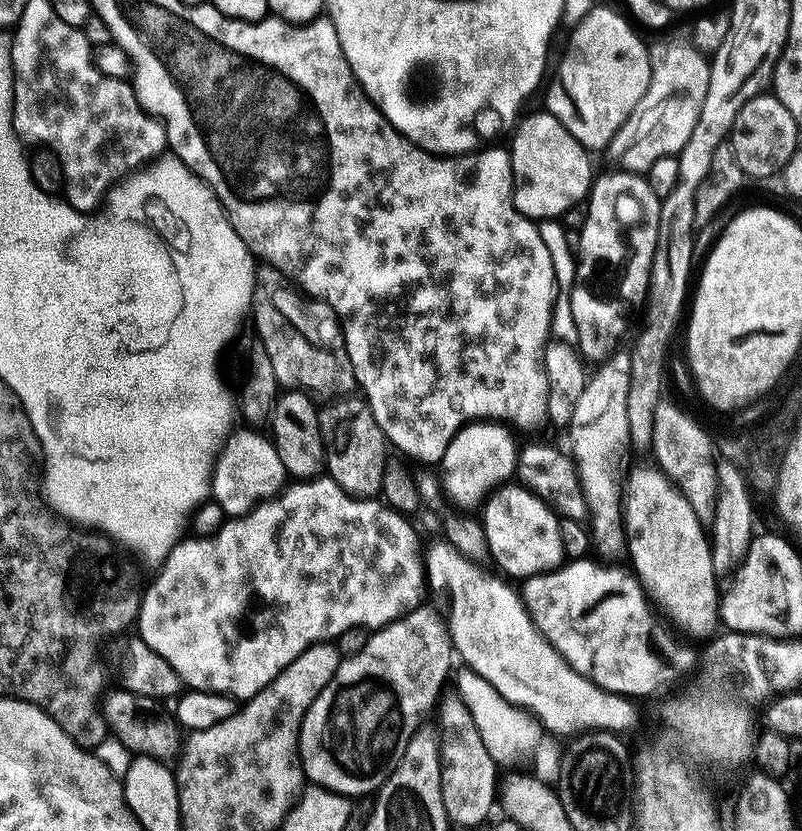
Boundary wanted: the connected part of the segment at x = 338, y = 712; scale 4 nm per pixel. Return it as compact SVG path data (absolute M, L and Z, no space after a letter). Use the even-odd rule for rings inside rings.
M421 606L405 616L399 616L385 628L377 628L369 635L366 646L358 654L341 659L334 678L314 698L310 710L300 723L300 734L296 746L300 756L300 767L315 787L337 792L349 798L367 797L380 789L388 775L398 766L406 750L406 742L425 723L428 711L437 707L444 683L449 683L453 671L454 649L448 625L432 608Z

